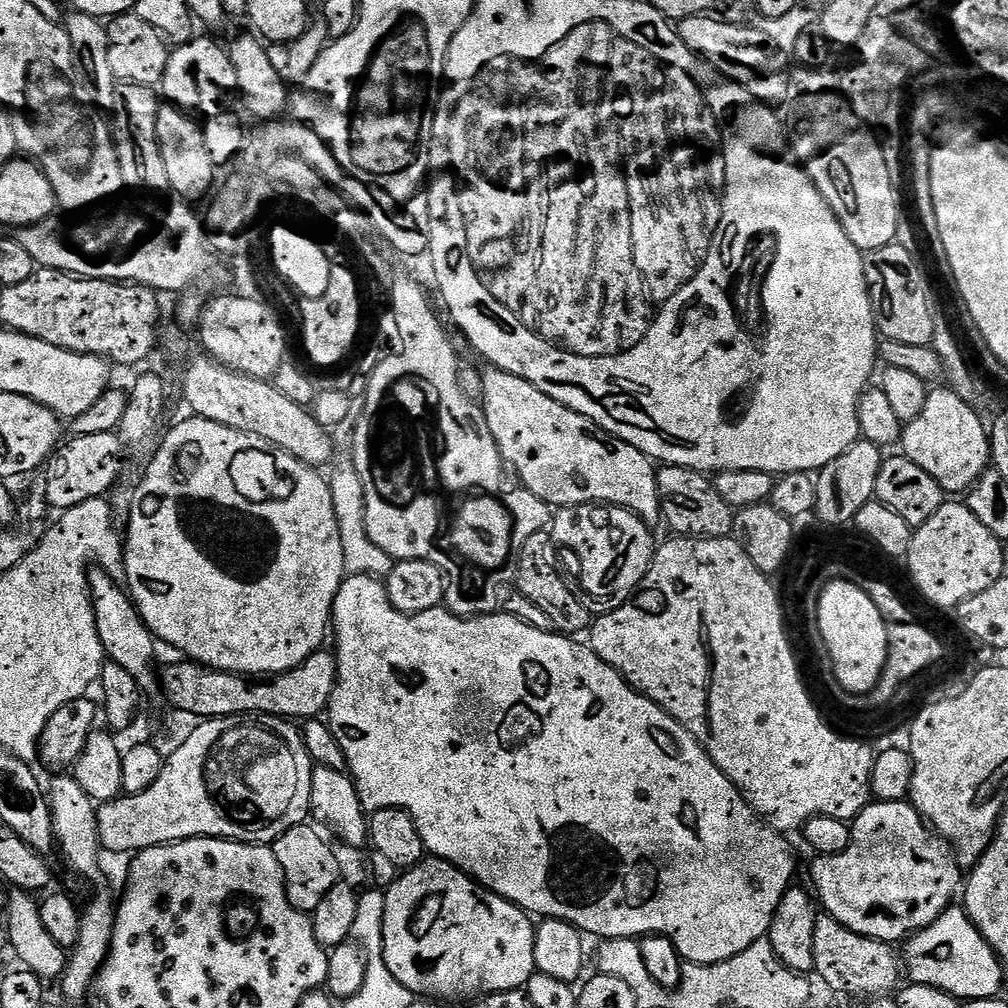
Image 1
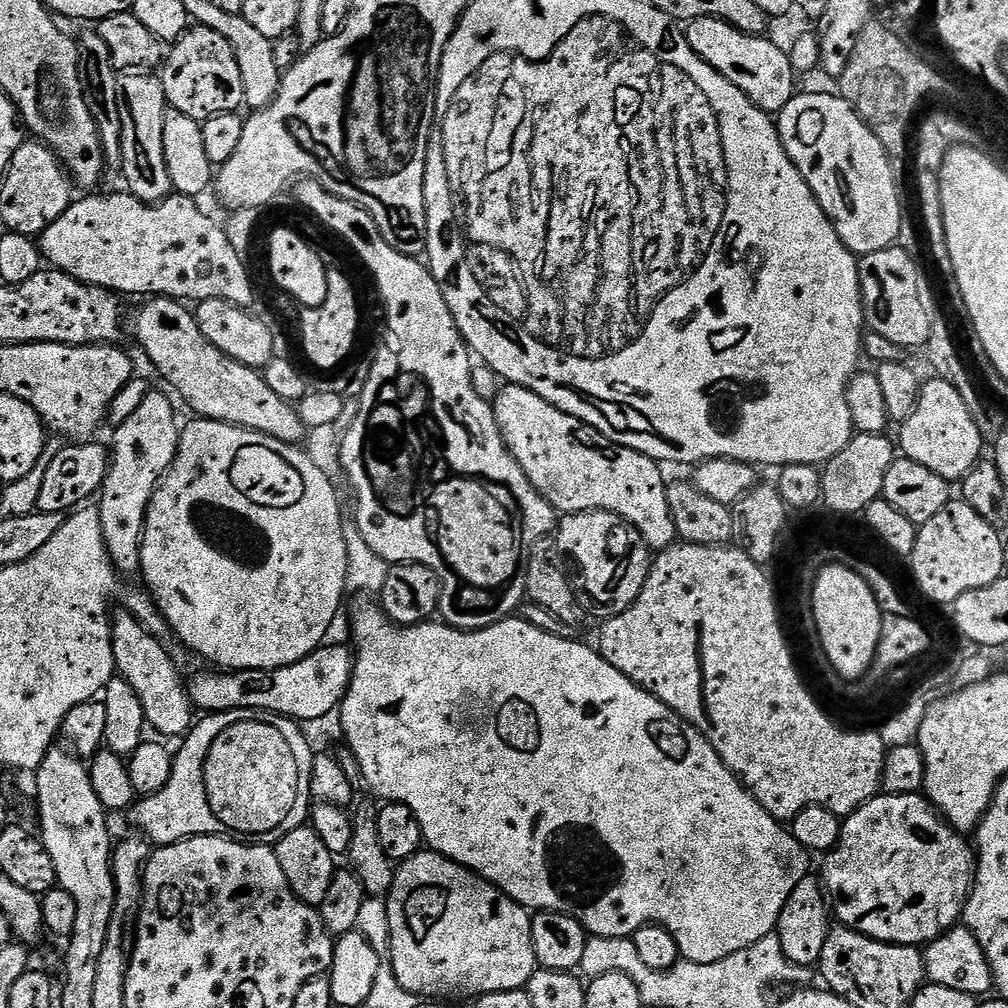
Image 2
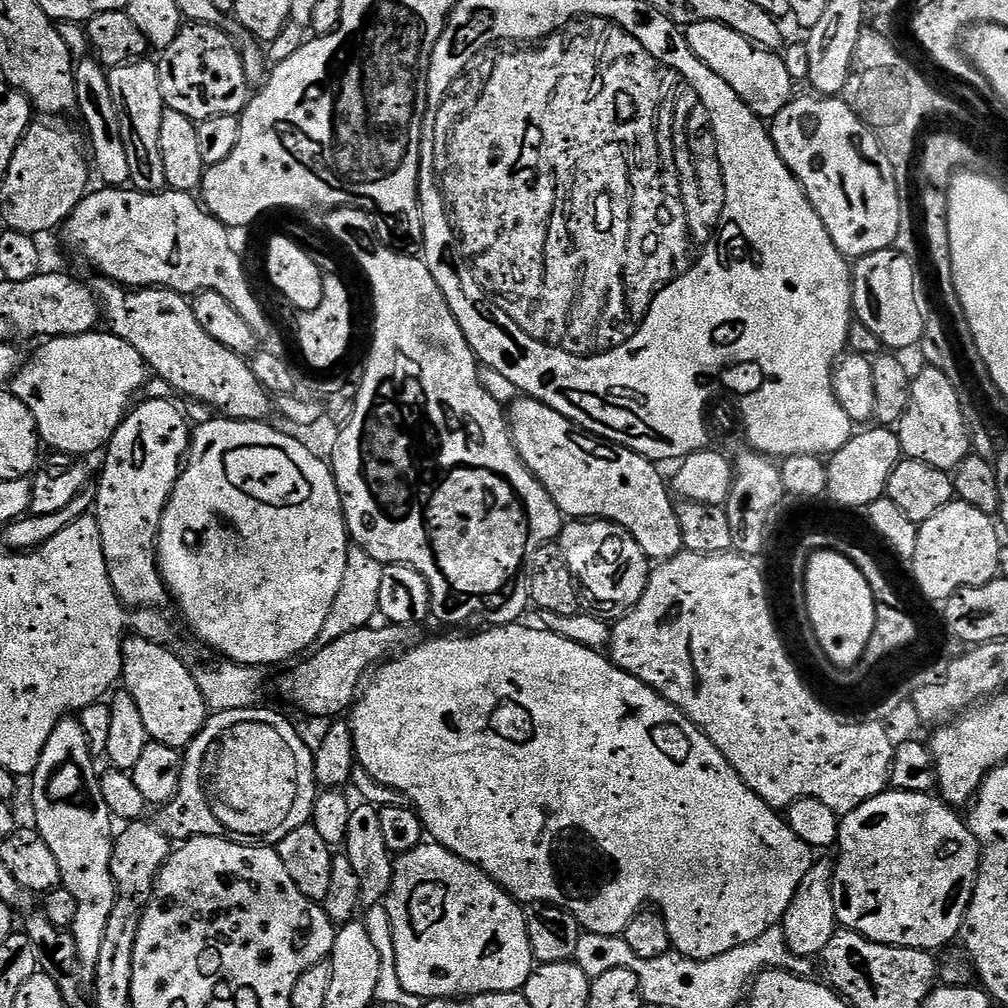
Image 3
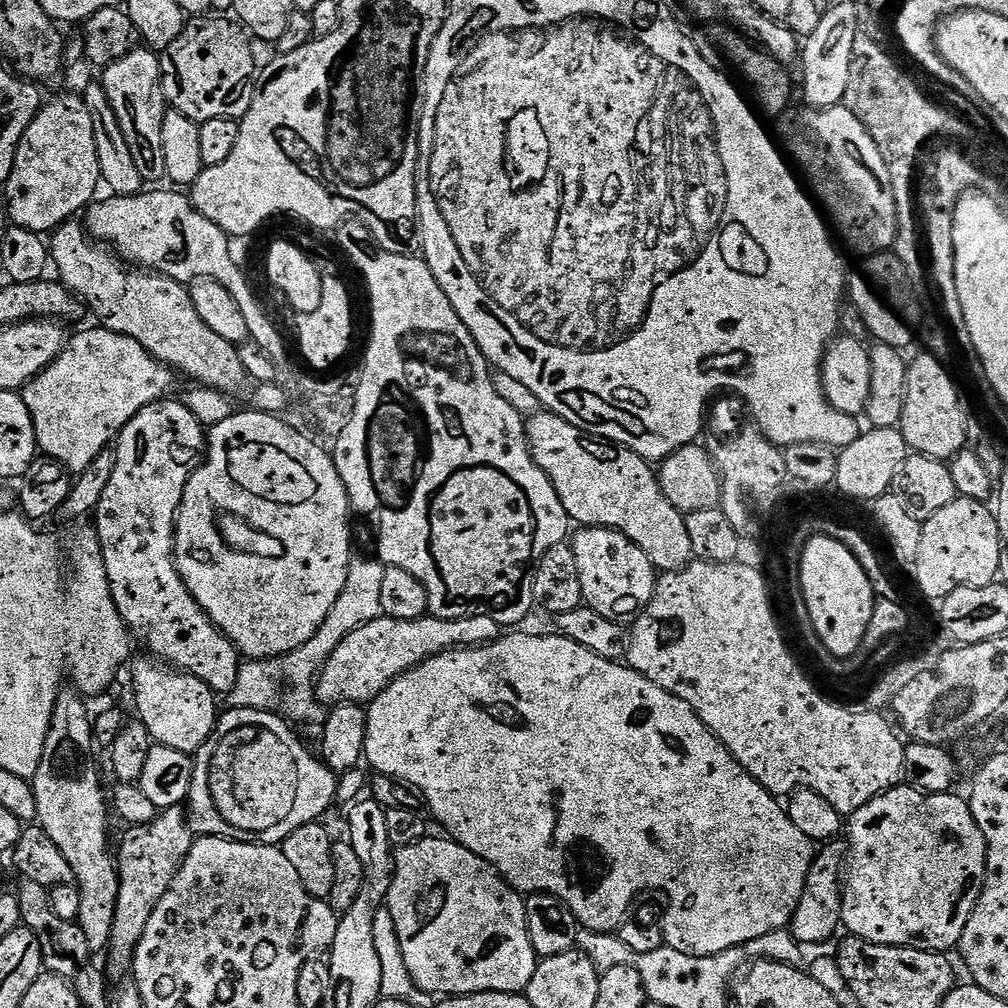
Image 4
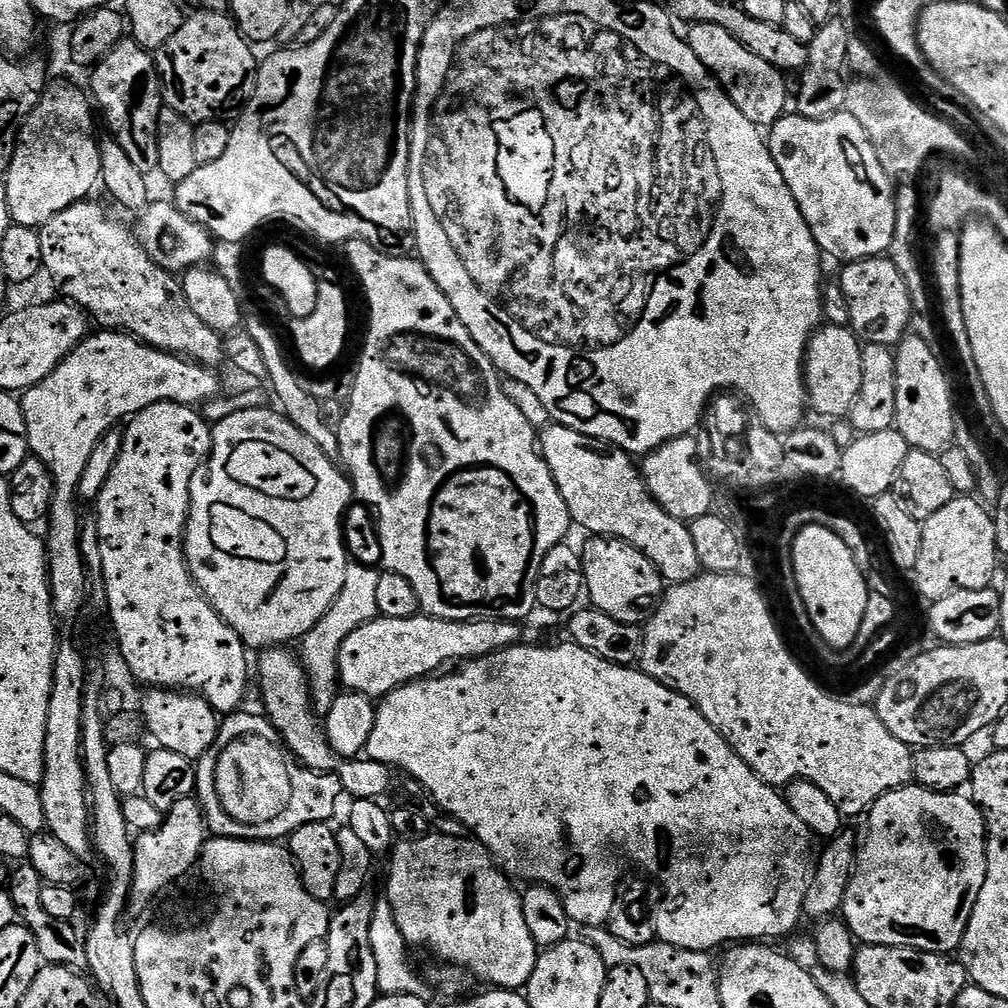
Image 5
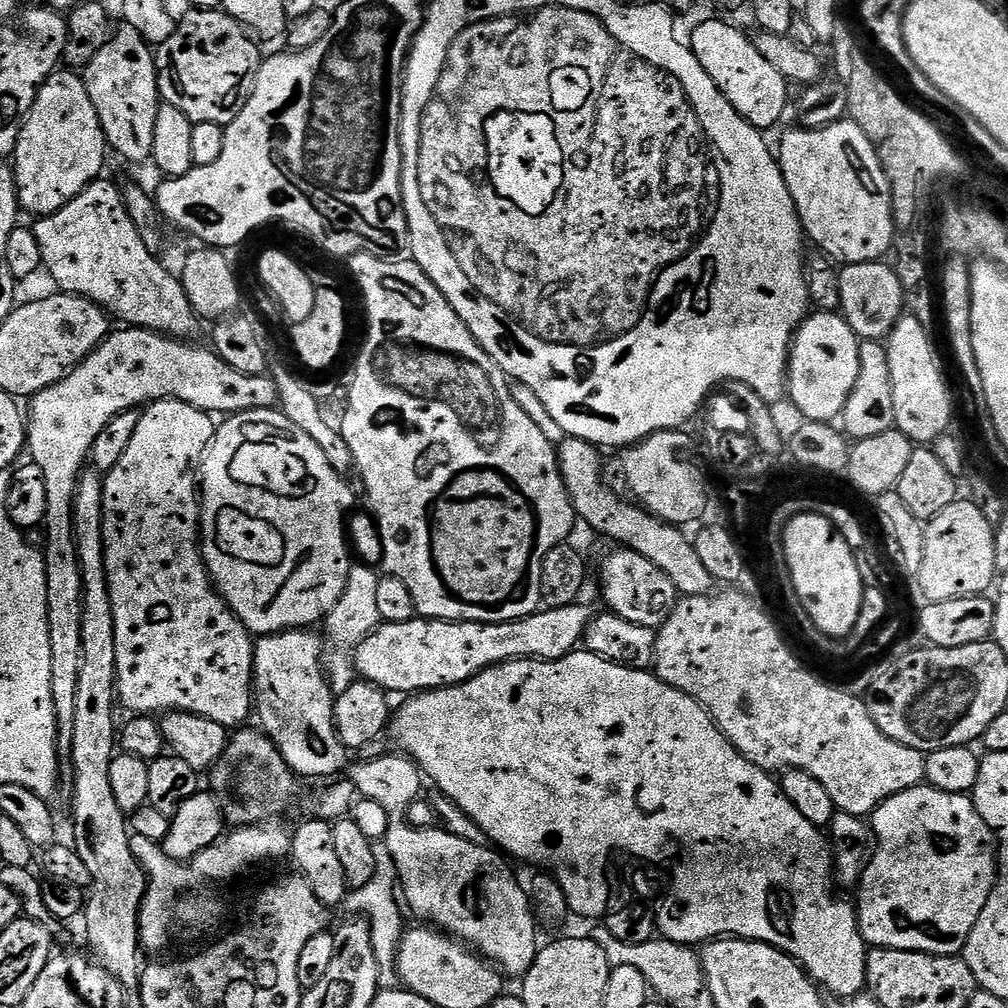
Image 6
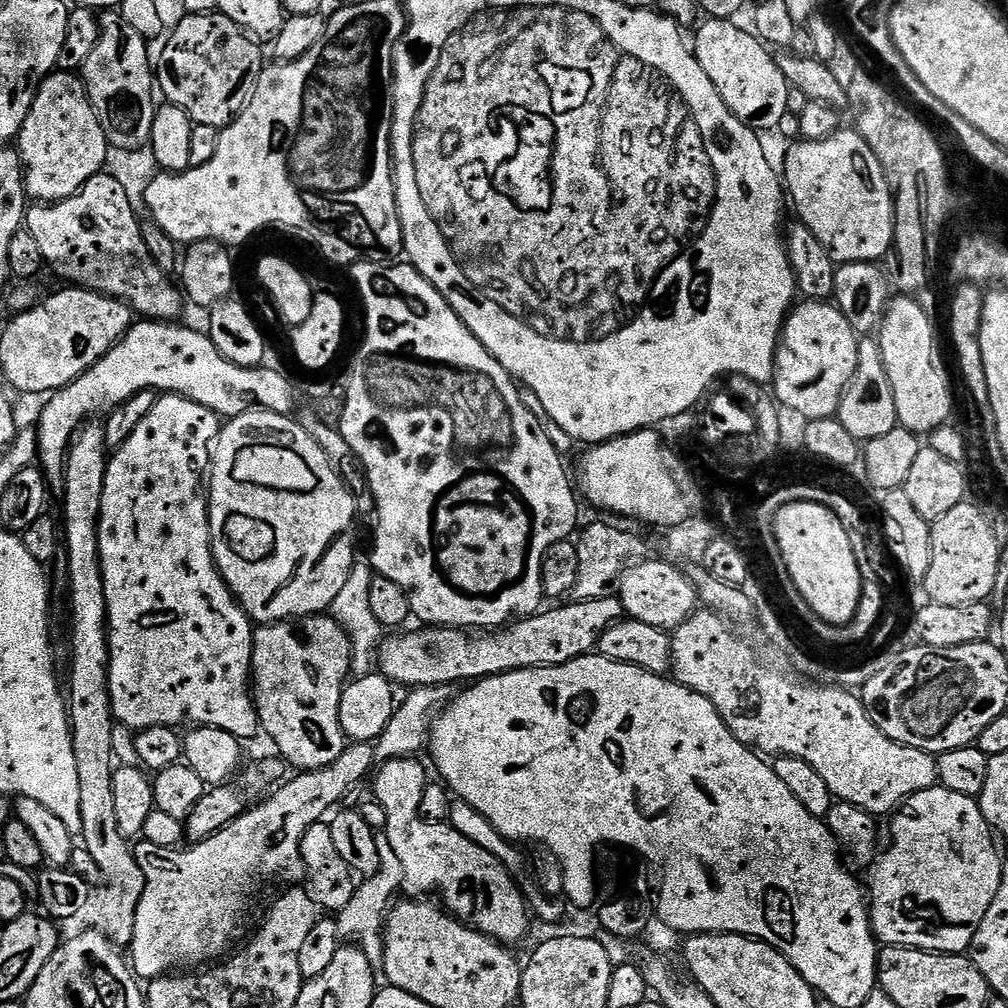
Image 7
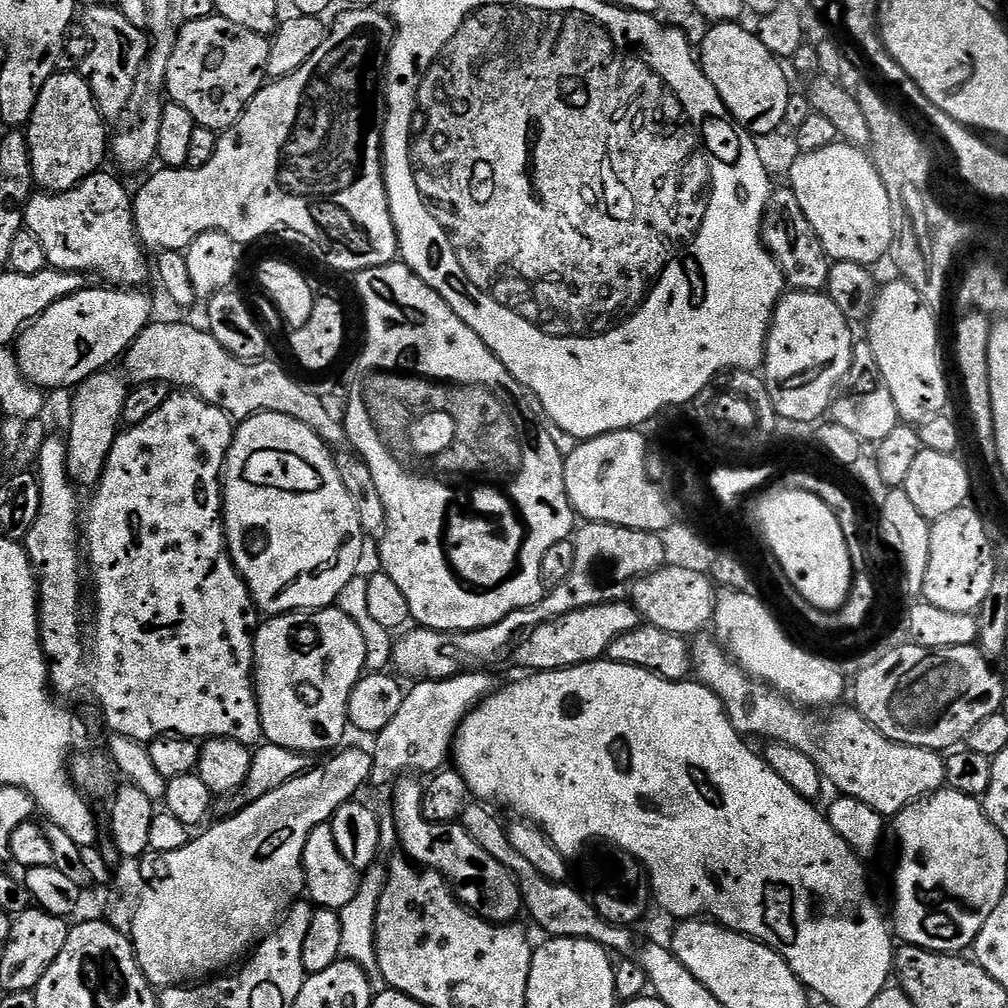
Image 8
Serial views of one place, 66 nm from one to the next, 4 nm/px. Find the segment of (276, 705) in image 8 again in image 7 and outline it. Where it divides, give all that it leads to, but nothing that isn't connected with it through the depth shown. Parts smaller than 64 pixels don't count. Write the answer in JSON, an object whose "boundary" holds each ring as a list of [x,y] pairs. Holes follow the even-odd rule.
{"boundary":[[[330,614],[301,616],[295,620],[281,620],[278,624],[261,624],[253,631],[250,688],[254,693],[256,716],[262,732],[276,743],[277,750],[281,752],[277,753],[291,767],[293,764],[296,770],[325,768],[343,754],[346,737],[338,710],[344,685],[352,671],[352,643],[343,626]]]}

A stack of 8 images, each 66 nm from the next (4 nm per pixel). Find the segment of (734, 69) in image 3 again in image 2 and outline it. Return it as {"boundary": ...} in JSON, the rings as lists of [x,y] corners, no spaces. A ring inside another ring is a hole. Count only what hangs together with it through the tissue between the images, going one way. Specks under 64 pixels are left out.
{"boundary":[[[698,18],[687,25],[690,46],[718,74],[730,78],[763,112],[779,114],[797,91],[798,73],[791,66],[789,53],[764,36],[751,36],[714,18]]]}

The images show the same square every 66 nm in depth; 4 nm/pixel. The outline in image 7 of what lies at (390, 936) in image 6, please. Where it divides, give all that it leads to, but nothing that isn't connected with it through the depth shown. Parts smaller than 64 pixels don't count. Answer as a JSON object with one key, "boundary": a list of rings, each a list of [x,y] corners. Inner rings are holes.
{"boundary":[[[377,835],[378,842],[378,871],[367,878],[361,879],[356,885],[354,898],[340,911],[336,925],[338,930],[349,941],[355,942],[366,954],[373,970],[383,969],[384,966],[384,926],[395,894],[404,884],[402,862],[398,862],[398,854],[394,854],[394,846],[390,846],[387,835]]]}

